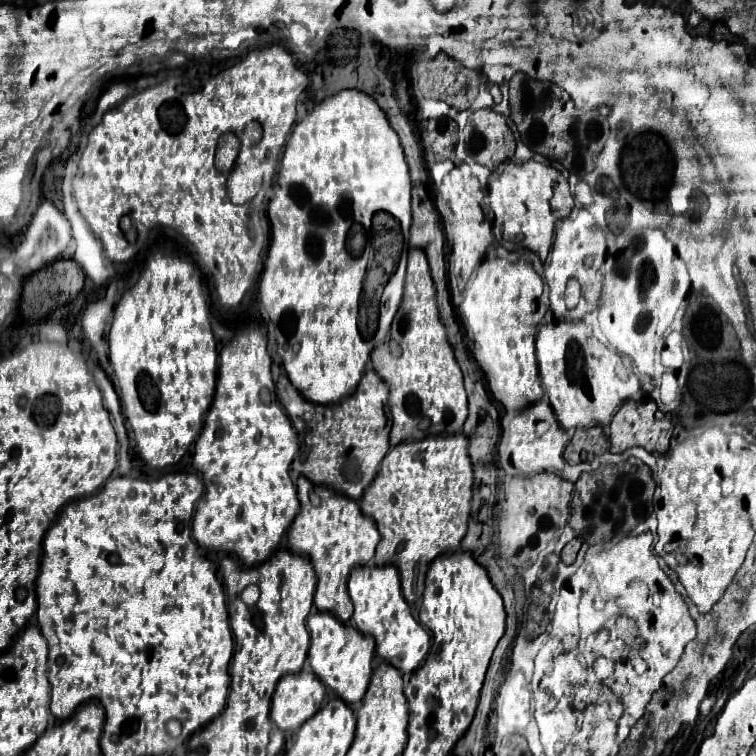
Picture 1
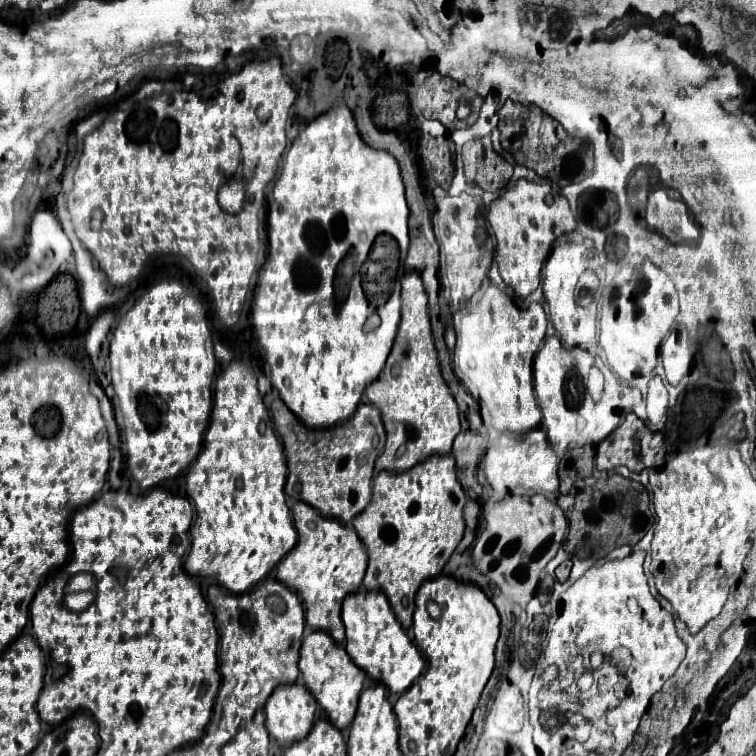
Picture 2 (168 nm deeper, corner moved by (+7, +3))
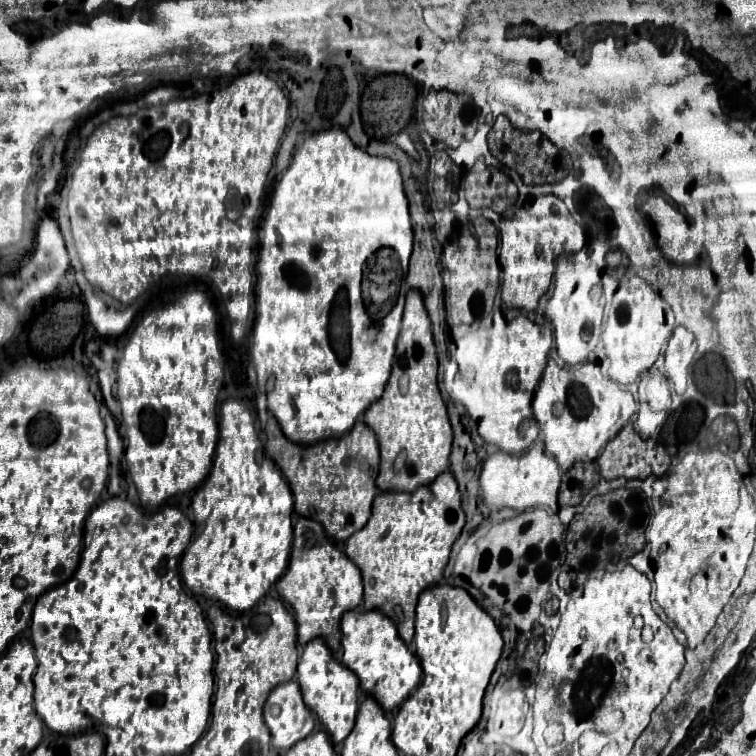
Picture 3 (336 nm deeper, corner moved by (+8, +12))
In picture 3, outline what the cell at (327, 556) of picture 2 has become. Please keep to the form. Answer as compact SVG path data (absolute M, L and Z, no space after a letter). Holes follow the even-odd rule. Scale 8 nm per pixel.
M298 520L292 538L290 566L278 580L276 592L294 614L298 644L322 638L336 654L340 650L342 638L342 614L356 610L362 604L362 576L358 566L346 558L346 554L326 536L324 528L316 520Z

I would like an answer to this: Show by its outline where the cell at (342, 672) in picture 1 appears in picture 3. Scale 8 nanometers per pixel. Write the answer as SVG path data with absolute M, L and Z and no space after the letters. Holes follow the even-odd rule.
M316 638L306 644L304 656L300 656L298 660L298 684L302 688L302 698L306 706L326 726L332 744L340 744L350 734L356 720L358 694L360 694L356 676L352 676L352 672L334 658L334 654L326 648L322 638Z

